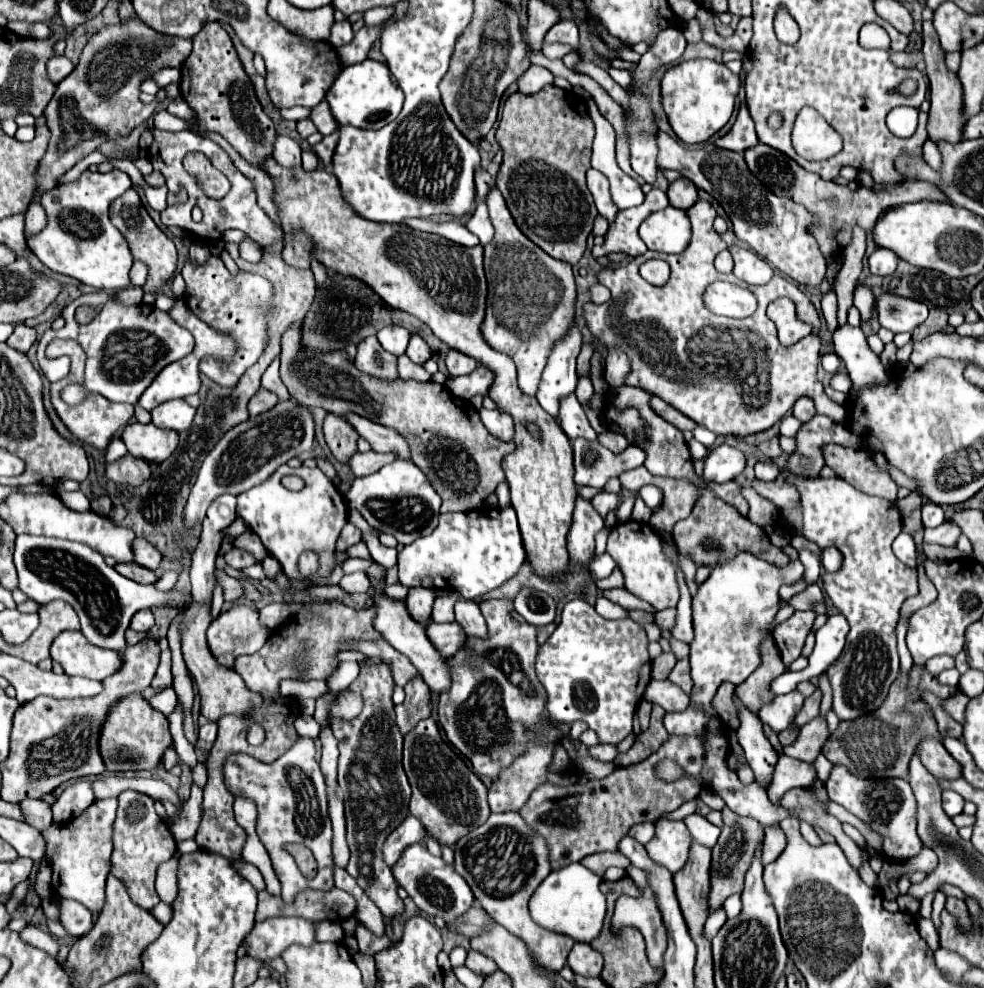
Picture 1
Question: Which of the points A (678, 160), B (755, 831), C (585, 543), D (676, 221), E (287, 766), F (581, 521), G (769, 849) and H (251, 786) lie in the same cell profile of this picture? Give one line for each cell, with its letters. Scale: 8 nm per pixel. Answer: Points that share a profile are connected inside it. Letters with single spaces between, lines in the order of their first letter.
A
B
C F
D
E H
G

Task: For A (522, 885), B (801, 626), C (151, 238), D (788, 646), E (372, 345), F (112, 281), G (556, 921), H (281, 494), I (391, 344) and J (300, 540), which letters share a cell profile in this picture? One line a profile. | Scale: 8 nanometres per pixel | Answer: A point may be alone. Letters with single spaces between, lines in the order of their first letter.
A
B D
C
E
F
G
H J
I

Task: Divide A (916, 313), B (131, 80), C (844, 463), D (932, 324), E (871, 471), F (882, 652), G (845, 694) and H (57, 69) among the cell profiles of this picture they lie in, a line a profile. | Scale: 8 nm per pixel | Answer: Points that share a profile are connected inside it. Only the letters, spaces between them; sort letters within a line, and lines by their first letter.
A
B
C E
D
F G
H

